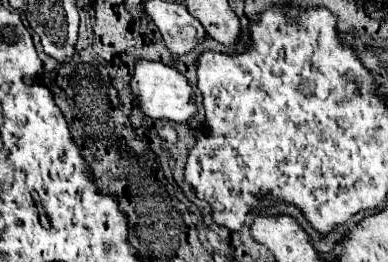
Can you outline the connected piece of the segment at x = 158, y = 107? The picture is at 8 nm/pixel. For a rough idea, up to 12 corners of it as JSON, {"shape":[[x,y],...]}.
{"shape":[[139,58],[131,88],[151,118],[197,114],[189,80]]}

